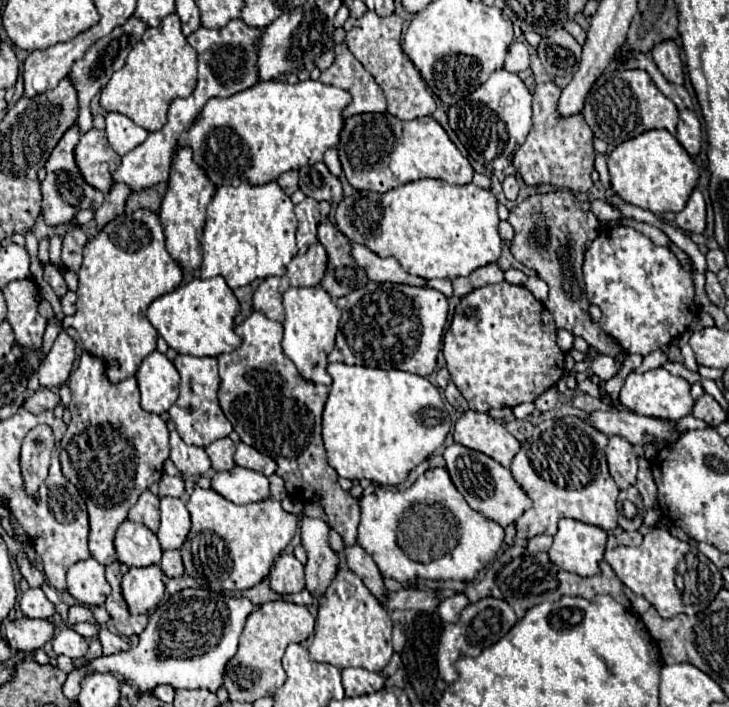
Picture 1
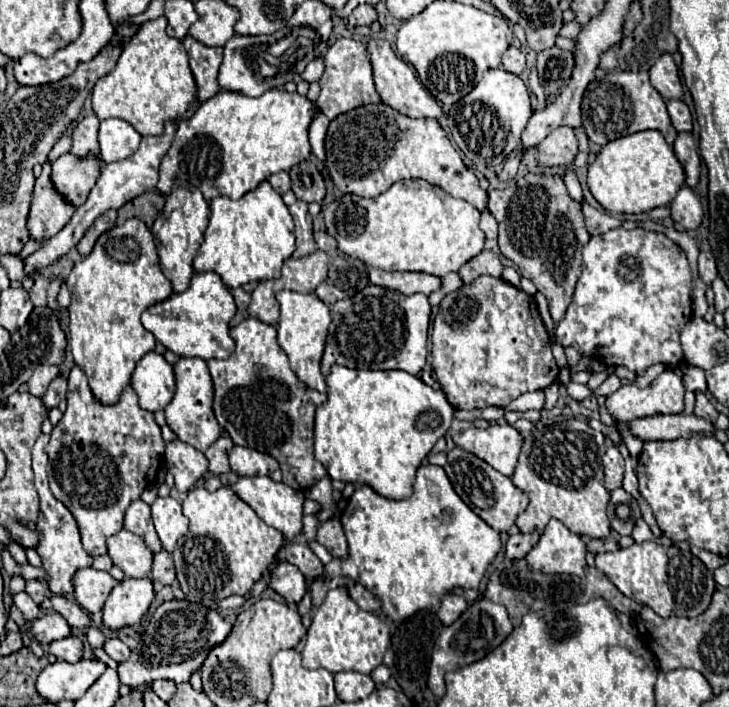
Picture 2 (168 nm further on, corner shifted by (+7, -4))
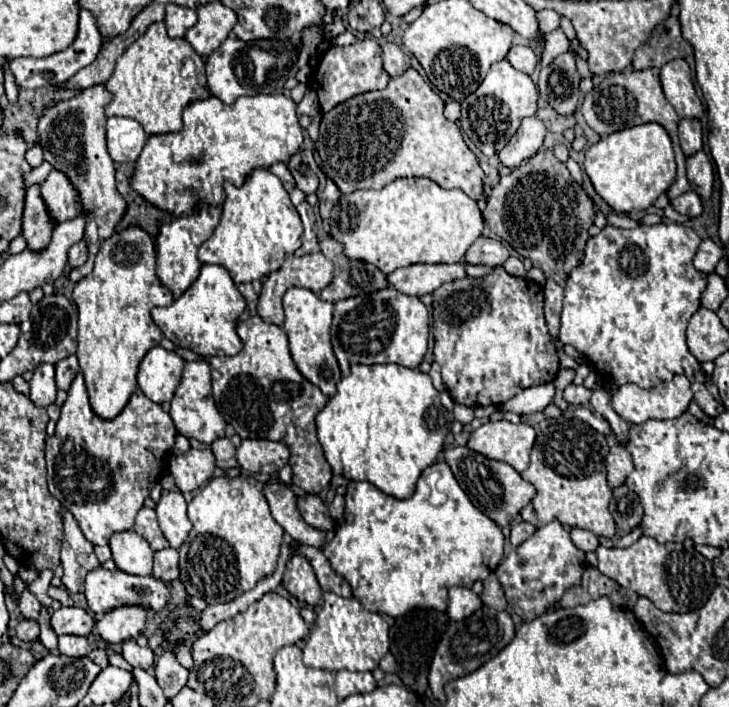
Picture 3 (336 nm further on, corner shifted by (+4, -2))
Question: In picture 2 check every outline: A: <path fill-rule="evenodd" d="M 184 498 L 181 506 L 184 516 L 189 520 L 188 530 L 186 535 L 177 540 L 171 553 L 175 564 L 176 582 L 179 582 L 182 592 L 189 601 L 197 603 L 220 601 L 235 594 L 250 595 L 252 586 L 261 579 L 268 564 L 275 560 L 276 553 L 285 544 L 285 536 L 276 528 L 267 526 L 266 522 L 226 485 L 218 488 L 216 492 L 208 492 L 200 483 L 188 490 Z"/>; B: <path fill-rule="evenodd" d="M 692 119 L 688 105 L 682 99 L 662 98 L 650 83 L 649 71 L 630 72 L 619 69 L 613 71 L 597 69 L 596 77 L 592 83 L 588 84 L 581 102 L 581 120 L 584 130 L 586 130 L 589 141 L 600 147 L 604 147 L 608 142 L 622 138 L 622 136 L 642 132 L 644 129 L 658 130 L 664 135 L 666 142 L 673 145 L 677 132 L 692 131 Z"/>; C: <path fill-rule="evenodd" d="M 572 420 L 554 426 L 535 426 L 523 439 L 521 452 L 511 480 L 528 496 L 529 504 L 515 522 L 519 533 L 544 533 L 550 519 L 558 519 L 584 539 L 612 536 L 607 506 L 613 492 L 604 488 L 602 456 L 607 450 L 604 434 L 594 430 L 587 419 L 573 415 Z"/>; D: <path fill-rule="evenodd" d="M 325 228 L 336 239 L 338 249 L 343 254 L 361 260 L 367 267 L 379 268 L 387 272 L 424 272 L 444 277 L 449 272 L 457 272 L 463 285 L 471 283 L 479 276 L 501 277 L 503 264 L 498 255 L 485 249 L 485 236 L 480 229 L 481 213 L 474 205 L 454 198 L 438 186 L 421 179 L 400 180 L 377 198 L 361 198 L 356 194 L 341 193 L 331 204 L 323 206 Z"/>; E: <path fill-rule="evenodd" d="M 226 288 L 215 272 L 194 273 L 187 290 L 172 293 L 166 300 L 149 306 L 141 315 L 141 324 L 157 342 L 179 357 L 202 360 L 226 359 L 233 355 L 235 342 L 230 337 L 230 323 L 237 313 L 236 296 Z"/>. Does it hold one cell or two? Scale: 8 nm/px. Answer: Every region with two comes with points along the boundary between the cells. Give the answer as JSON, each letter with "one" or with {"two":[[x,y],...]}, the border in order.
{"A":"one","B":{"two":[[665,99],[664,102],[671,124],[677,131]]},"C":"one","D":{"two":[[484,249],[469,259],[458,272]]},"E":"one"}

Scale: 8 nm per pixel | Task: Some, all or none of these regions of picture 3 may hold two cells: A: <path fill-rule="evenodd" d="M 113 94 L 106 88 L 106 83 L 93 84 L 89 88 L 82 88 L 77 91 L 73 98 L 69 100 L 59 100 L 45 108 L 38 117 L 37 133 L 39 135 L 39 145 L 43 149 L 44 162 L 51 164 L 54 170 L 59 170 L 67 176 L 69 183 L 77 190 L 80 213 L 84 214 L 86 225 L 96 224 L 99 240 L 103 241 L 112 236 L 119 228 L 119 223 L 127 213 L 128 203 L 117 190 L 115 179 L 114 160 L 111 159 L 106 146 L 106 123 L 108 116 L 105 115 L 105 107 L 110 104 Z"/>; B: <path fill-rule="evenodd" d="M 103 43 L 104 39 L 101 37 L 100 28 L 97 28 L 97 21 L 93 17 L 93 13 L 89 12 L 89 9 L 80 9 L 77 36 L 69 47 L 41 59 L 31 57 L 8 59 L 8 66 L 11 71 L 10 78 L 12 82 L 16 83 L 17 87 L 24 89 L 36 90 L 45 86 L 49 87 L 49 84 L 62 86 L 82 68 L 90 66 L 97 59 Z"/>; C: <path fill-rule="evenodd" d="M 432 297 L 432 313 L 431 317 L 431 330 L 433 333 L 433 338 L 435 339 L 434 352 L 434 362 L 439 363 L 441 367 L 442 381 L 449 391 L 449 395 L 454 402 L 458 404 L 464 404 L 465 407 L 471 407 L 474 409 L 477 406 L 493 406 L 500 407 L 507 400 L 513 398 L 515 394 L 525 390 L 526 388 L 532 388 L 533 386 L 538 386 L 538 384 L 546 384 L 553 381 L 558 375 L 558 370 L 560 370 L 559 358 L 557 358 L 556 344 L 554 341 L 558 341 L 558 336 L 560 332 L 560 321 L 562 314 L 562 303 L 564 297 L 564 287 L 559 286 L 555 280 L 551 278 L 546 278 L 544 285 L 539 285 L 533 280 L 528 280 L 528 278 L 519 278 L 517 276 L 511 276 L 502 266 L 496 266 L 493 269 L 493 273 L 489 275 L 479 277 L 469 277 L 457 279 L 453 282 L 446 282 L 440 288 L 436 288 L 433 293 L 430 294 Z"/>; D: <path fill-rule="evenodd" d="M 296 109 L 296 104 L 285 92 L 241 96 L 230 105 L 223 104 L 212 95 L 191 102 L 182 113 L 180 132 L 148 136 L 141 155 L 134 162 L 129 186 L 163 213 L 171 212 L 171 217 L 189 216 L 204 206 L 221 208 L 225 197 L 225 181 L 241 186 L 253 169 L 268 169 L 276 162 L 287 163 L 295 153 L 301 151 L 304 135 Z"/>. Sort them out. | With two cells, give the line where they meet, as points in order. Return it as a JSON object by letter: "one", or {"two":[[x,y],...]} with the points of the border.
{"A":"one","B":"one","C":{"two":[[542,285],[543,315],[547,331],[553,341]]},"D":"one"}

